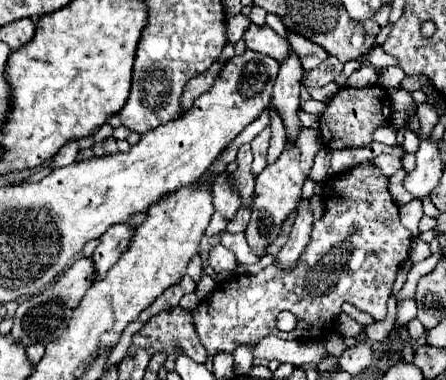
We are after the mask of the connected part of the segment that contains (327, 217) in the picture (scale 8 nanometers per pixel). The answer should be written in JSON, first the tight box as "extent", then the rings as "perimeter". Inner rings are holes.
{"extent":[191,162,413,356],"perimeter":[[[367,162],[351,168],[341,176],[335,176],[325,184],[325,214],[321,220],[315,220],[311,242],[299,256],[293,270],[281,272],[275,266],[267,266],[259,274],[235,274],[219,282],[215,292],[191,312],[195,318],[195,330],[209,356],[215,356],[219,352],[233,354],[235,348],[241,344],[255,346],[267,334],[275,334],[281,340],[325,340],[333,334],[335,318],[341,314],[343,302],[353,304],[361,312],[369,312],[375,320],[383,320],[387,316],[391,286],[401,264],[409,256],[413,238],[411,232],[401,224],[397,204],[393,202],[387,186],[389,178],[385,178],[377,168]],[[353,224],[359,224],[357,232],[351,232]],[[283,310],[289,310],[297,316],[297,328],[293,332],[281,332],[275,326],[275,318]]]}

